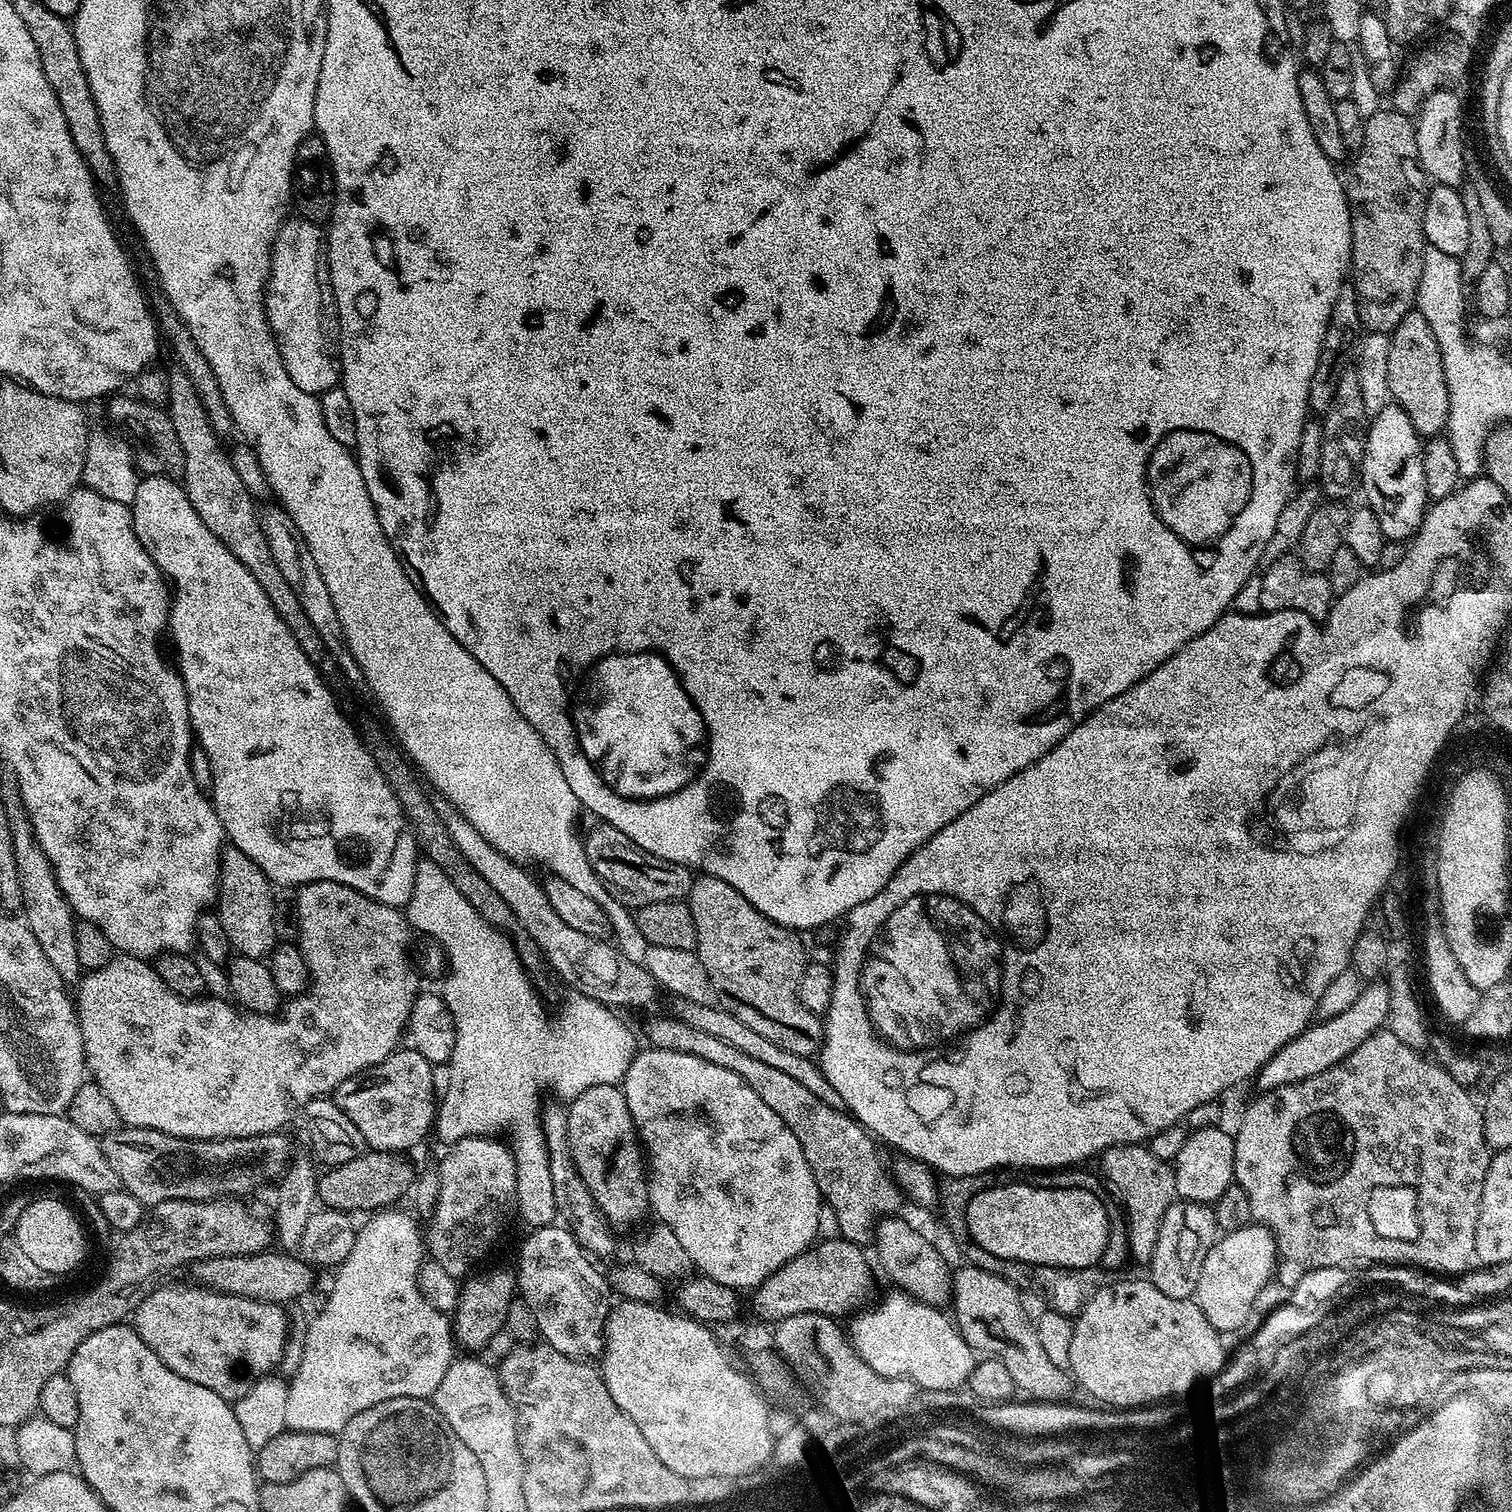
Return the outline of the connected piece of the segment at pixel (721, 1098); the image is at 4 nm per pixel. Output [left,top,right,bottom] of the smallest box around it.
[622,1046,822,1290]

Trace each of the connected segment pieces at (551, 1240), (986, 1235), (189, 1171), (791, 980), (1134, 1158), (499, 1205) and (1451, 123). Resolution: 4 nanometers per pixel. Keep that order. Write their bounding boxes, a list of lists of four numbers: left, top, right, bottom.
[[514,1227,610,1357],[962,1182,1110,1268],[99,1126,293,1206],[686,874,824,1057],[1098,1144,1177,1265],[426,1136,516,1278],[1414,90,1466,188]]

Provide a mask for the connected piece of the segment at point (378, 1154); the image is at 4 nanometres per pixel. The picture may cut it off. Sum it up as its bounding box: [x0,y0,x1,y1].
[317,1150,416,1213]

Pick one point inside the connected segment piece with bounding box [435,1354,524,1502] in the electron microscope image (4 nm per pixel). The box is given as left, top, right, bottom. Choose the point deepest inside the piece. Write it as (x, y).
(474, 1403)

